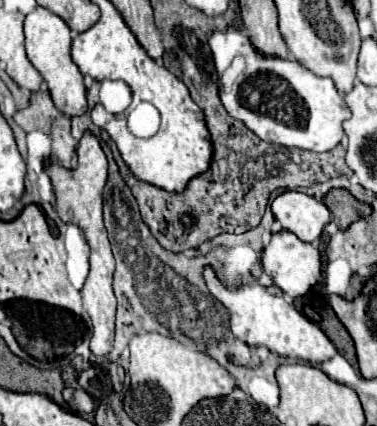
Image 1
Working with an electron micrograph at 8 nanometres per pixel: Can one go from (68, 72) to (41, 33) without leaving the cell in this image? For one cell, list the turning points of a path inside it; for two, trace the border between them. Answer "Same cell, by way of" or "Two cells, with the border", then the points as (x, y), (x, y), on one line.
Same cell, by way of (59, 52)

